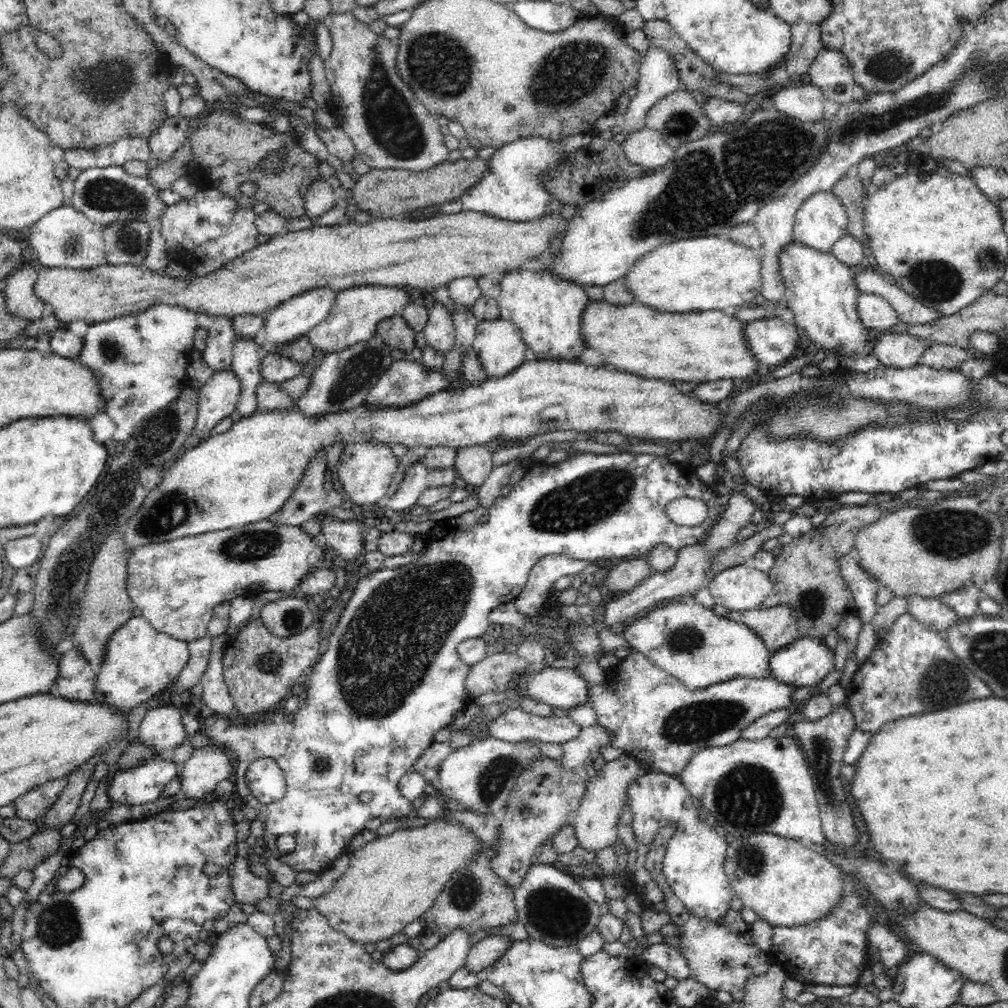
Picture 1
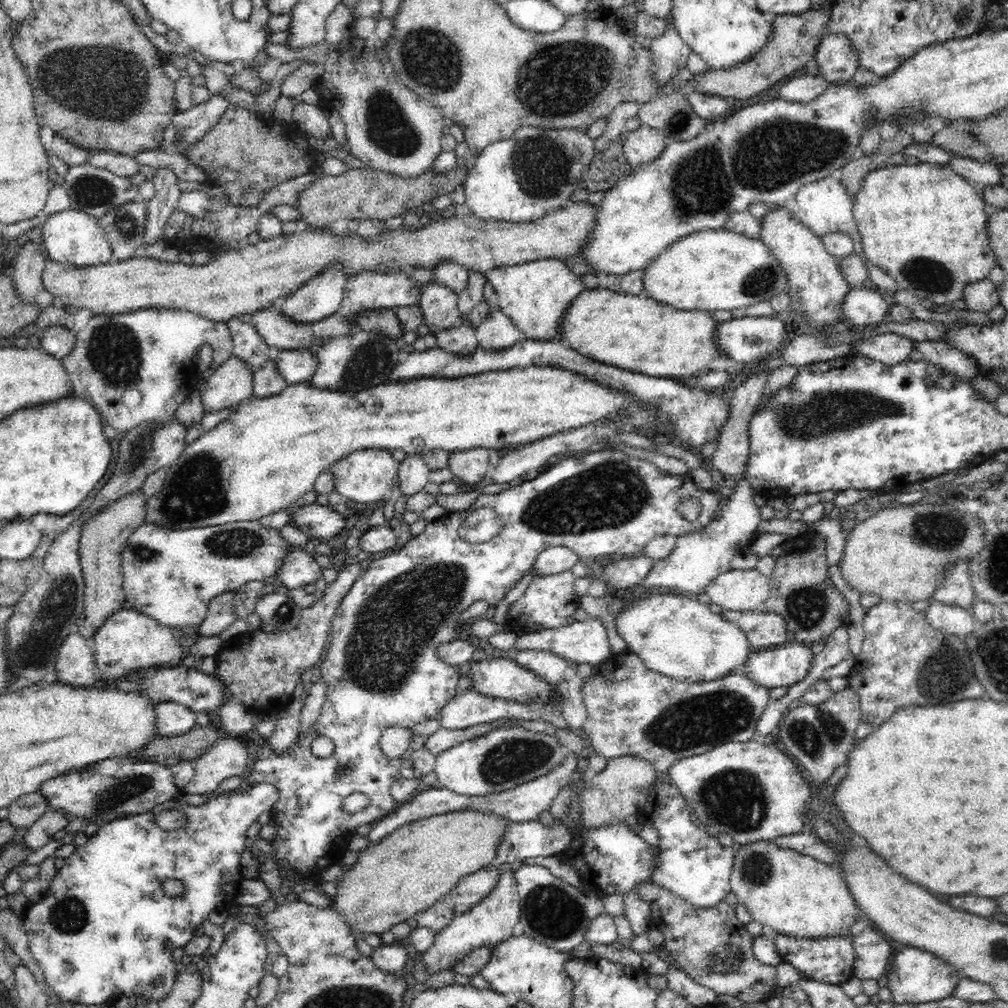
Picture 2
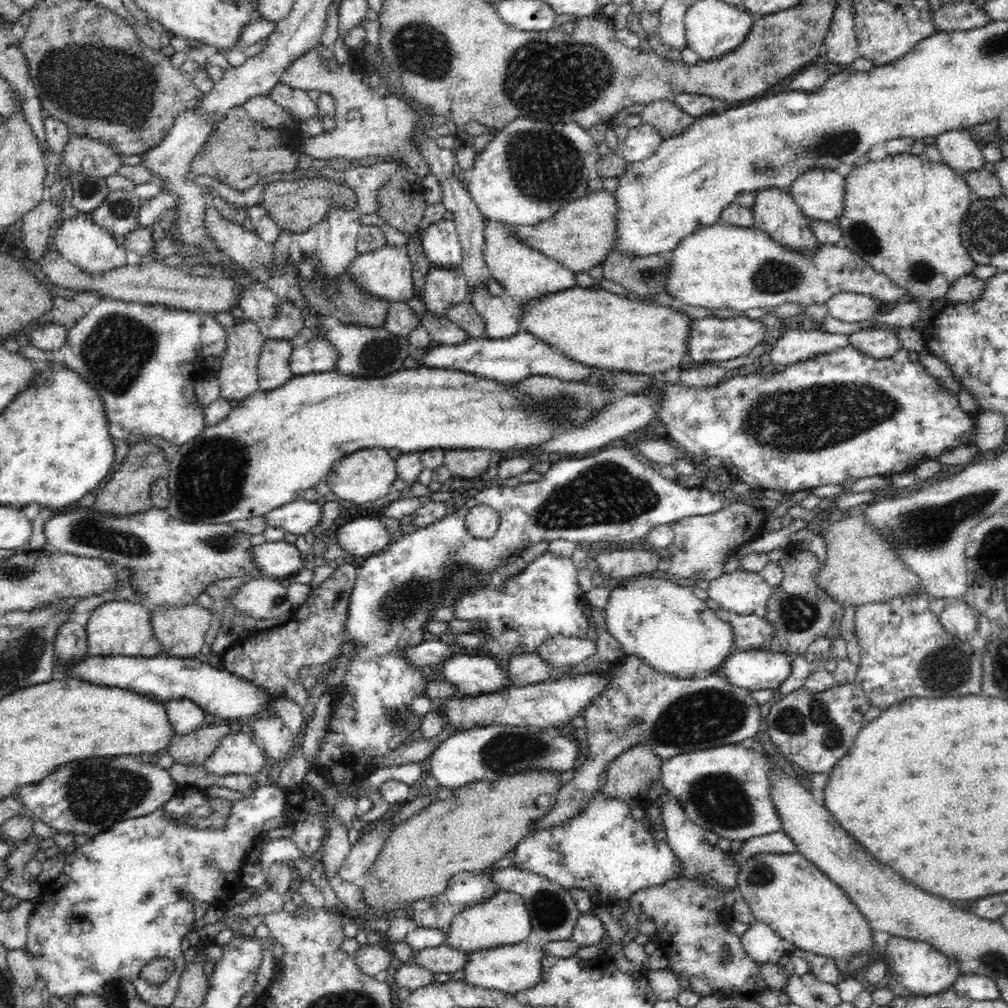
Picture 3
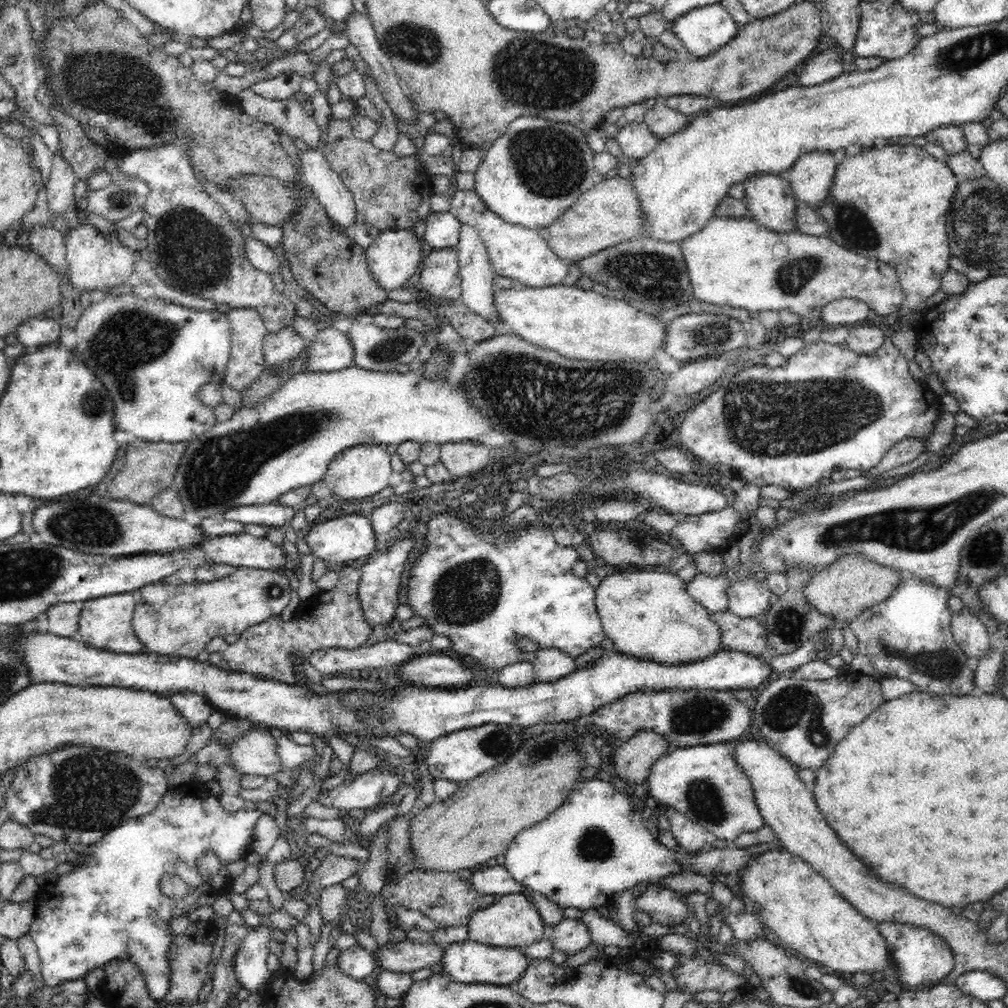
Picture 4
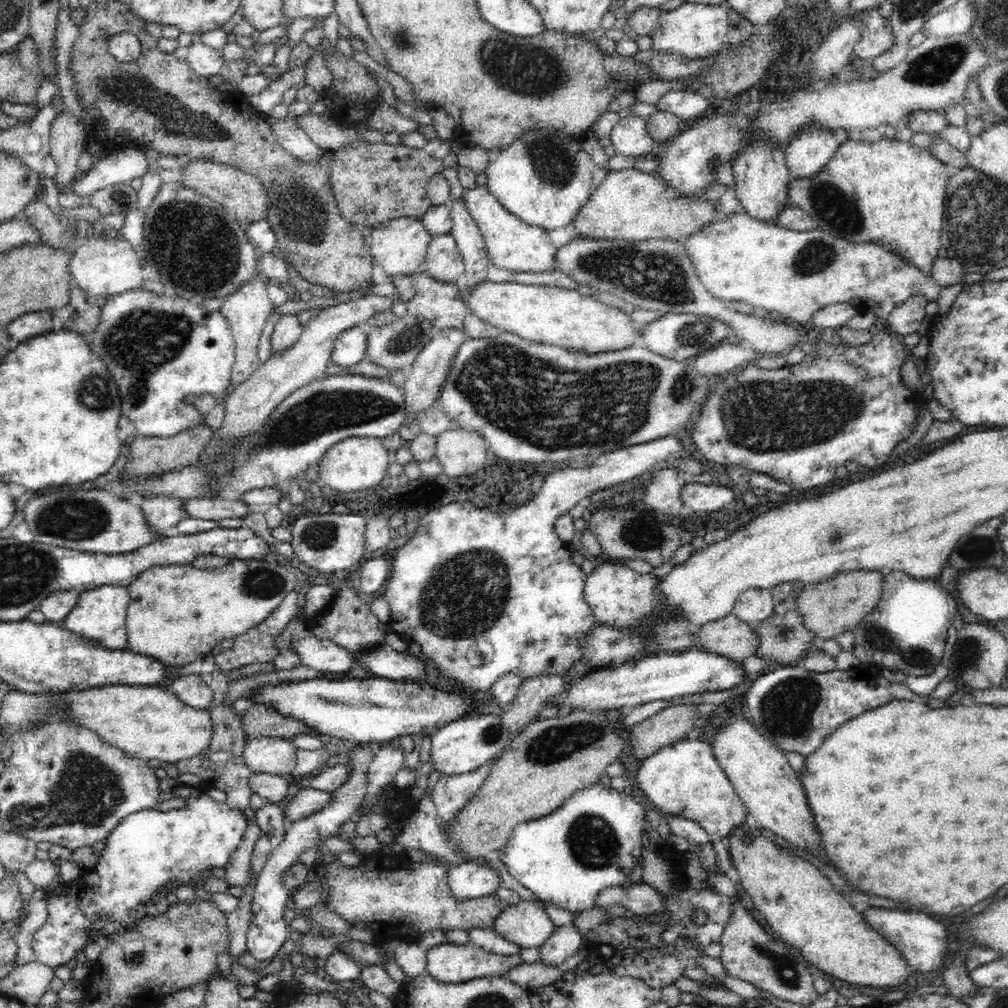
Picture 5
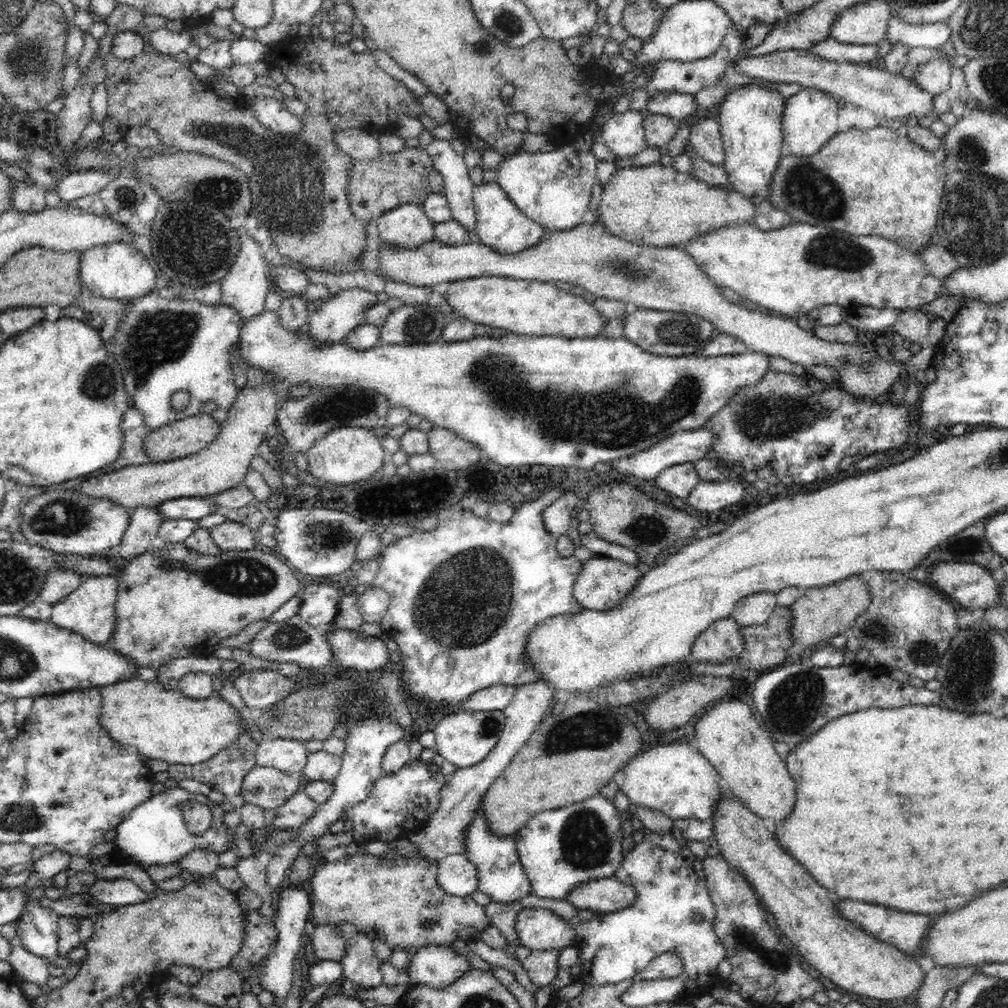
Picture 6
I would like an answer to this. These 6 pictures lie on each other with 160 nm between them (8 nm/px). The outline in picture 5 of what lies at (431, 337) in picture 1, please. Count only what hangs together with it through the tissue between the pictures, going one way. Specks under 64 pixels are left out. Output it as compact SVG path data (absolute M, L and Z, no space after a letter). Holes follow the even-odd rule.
M452 233L431 237L422 271L440 281L456 284L456 277L465 268L462 253Z

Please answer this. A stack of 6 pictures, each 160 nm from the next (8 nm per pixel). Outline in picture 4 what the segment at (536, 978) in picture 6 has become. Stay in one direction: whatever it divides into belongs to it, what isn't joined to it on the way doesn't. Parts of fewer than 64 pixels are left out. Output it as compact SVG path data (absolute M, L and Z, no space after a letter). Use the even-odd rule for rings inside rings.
M566 918L562 920L558 928L553 929L550 942L554 945L554 951L564 952L568 957L584 951L592 944L592 936L580 919Z

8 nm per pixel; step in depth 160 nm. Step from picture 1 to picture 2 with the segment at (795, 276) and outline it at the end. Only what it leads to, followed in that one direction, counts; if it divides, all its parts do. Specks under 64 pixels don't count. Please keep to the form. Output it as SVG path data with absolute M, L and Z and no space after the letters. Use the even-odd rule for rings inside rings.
M769 205L769 208L773 207L774 210L762 223L759 238L766 244L770 254L778 260L783 274L786 274L786 288L792 301L791 309L802 314L814 326L830 326L840 316L840 300L845 298L851 289L844 277L844 271L837 263L838 258L825 249L820 238L795 220L788 207Z

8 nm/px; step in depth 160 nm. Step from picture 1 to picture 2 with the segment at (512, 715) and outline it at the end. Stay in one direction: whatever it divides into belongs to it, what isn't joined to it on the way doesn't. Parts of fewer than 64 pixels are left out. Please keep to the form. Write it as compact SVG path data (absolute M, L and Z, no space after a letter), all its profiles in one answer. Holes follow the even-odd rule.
M505 717L507 724L502 725L501 720L490 723L478 723L476 726L464 728L464 730L446 730L440 727L432 735L425 738L423 749L431 752L434 756L438 756L441 752L473 738L478 738L480 735L485 735L492 729L513 729L509 724L510 717Z

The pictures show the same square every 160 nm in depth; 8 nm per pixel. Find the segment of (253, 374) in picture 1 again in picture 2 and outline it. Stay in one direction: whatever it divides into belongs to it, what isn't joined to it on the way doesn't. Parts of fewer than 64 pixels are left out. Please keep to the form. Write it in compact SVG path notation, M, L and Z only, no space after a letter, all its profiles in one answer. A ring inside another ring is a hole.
M231 318L230 320L225 320L225 325L229 328L233 340L233 354L246 362L252 372L260 368L266 360L272 357L274 353L272 347L258 334L256 327L252 323L243 323L238 318Z

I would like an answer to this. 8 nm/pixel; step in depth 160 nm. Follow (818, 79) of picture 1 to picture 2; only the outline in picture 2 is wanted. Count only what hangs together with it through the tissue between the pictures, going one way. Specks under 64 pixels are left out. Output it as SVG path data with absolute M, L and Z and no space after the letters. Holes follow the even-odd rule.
M826 34L815 52L820 77L832 87L853 80L859 68L858 58L854 45L842 34Z

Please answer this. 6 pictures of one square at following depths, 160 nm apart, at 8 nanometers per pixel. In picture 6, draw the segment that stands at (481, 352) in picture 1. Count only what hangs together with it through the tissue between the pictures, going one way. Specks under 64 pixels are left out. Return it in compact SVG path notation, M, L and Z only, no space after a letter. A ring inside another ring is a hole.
M434 139L423 147L431 156L433 167L443 176L444 192L453 219L468 231L470 242L478 242L473 205L475 185L468 175L468 167L464 163L464 159L456 153L456 150L450 146L450 142L446 139Z

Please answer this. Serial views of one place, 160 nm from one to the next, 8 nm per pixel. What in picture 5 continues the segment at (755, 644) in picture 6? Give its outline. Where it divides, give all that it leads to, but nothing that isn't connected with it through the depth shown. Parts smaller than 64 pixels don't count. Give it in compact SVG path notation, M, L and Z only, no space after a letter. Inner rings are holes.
M792 582L792 592L789 598L777 603L773 613L766 620L753 626L759 638L755 655L763 658L766 663L779 666L794 665L800 663L802 657L811 648L810 642L815 637L814 633L805 627L802 615L797 609L797 598L804 587L805 585L801 582Z

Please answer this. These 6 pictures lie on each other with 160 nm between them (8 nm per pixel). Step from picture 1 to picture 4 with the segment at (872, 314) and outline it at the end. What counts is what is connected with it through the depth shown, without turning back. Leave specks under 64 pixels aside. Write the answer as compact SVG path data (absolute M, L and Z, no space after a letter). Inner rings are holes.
M854 298L833 300L822 309L819 325L822 327L835 327L854 324L854 322L866 319L870 309L868 304Z

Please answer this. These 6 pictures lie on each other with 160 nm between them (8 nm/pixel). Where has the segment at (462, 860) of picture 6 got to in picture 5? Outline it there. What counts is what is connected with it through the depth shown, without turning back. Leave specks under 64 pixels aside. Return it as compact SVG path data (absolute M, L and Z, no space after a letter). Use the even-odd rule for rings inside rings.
M450 858L450 863L447 883L458 900L494 895L502 883L498 872L490 866L455 858Z

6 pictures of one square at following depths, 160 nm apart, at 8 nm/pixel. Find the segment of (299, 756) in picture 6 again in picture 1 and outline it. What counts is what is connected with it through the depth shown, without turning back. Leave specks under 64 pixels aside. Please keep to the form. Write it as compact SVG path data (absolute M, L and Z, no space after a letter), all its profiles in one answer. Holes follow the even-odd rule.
M212 743L201 749L194 749L192 756L180 767L179 774L182 777L179 794L203 801L212 797L213 791L222 780L230 778L230 757L226 755L225 748Z

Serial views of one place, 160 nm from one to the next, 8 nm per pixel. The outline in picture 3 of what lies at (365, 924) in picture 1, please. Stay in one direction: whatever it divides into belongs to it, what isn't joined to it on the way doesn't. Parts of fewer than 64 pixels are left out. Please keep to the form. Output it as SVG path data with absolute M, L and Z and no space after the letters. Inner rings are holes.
M529 770L503 776L494 782L473 782L456 789L449 798L432 801L420 812L403 820L384 842L376 862L372 862L366 874L365 902L376 912L400 910L404 904L441 895L452 876L459 872L473 873L491 867L530 833L534 821L550 812L561 786L558 771Z

